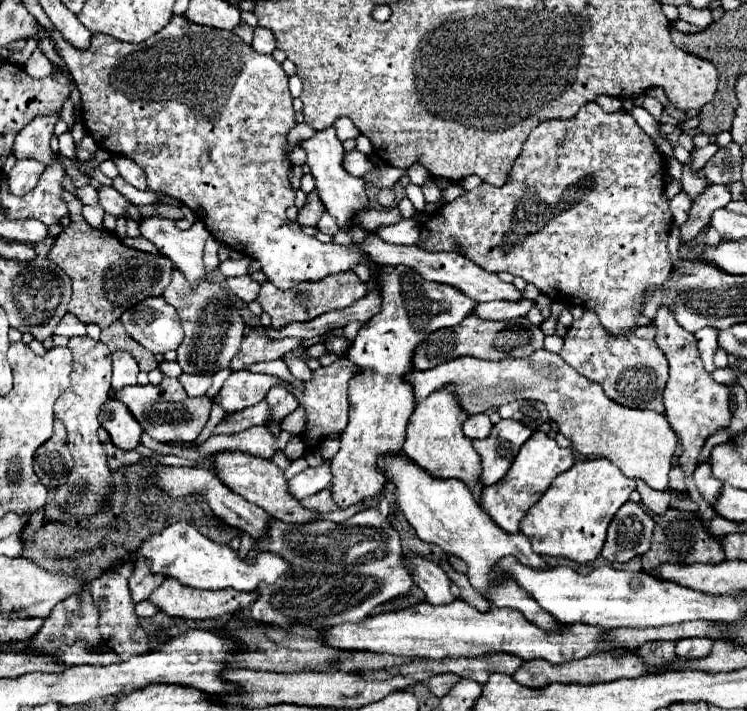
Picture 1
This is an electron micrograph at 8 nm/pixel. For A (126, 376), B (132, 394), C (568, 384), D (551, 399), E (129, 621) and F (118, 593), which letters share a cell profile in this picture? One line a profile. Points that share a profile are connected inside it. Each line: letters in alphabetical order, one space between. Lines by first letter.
A
B
C D
E F

